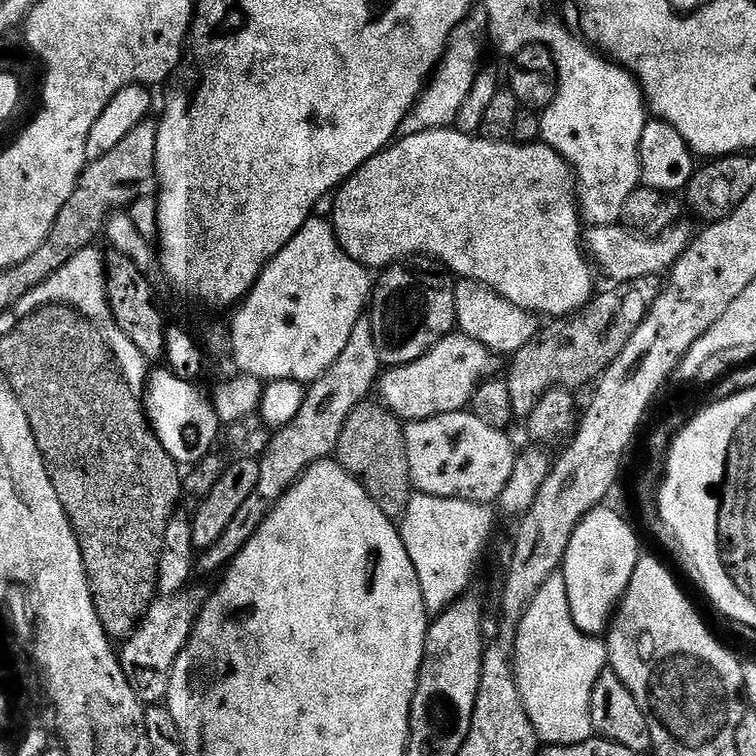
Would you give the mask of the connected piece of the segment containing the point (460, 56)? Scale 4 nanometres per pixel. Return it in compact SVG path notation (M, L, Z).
M473 10L468 13L463 22L453 32L444 56L436 65L435 72L427 81L426 87L420 93L416 105L412 107L408 117L402 125L405 133L425 132L431 128L451 128L457 122L472 87L476 84L476 75L480 72L480 59L484 56L486 48L486 33L488 31L488 13L484 10Z

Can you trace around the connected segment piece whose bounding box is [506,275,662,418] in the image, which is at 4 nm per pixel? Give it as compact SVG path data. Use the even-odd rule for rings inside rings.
M656 275L628 280L625 284L613 287L614 290L595 295L564 323L555 323L558 325L552 330L541 333L522 350L513 353L506 375L513 413L520 418L528 417L540 397L552 388L566 388L572 392L595 383L625 348L634 330L645 320L661 287L661 277Z

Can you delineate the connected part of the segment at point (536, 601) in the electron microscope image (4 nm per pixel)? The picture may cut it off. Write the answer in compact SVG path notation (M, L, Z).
M563 575L551 576L524 611L516 627L514 667L526 714L545 745L593 739L590 698L594 682L608 668L608 645L574 626Z

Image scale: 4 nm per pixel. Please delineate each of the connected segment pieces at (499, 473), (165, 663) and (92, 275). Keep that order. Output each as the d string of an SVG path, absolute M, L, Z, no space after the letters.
M470 410L413 420L405 425L413 489L419 495L458 498L475 504L497 503L516 465L517 451L503 429L494 429Z
M189 586L179 596L160 596L144 612L142 619L132 630L131 636L119 645L120 665L138 697L145 706L156 706L167 701L170 678L176 660L182 654L186 642L192 636L196 619L210 595L209 589Z
M96 246L83 248L74 258L70 258L65 266L62 266L61 270L58 270L56 274L52 274L46 282L42 283L40 286L36 286L34 290L30 290L29 294L20 298L13 308L13 312L16 313L17 319L24 319L36 312L38 308L42 308L47 304L64 304L82 313L95 323L103 324L102 322L104 321L107 323L111 319L108 300L107 265L103 251L100 252L98 249L99 247Z

